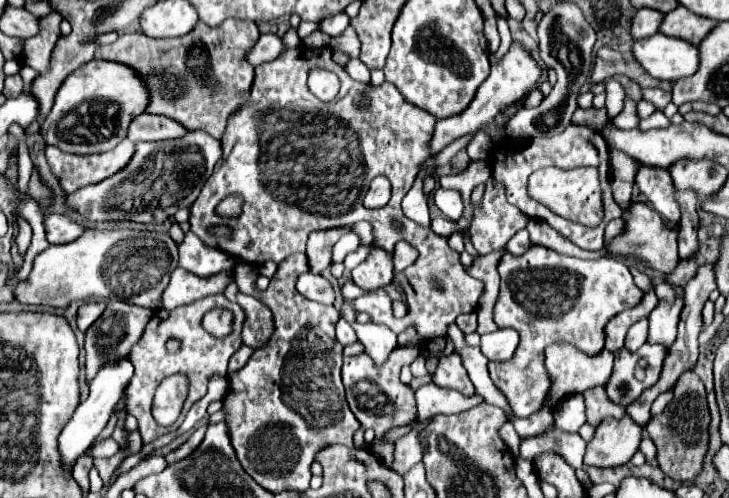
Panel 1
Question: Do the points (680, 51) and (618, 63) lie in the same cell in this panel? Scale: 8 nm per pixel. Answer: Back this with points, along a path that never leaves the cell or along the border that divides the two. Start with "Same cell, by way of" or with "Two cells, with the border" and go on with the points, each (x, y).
Two cells, with the border (631, 53), (633, 54), (635, 61), (637, 61), (637, 63), (649, 74), (649, 77), (655, 78), (655, 81), (668, 81), (672, 83)

